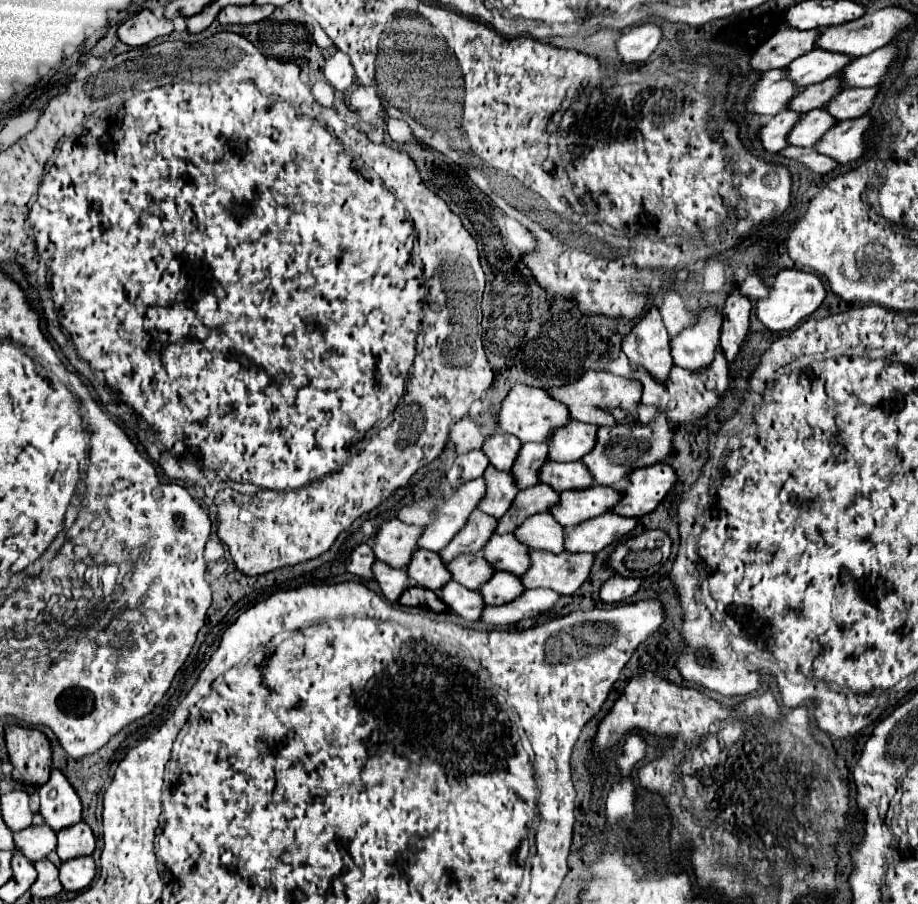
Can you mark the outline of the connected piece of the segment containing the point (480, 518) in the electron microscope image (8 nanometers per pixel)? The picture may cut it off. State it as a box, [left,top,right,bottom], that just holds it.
[441,511,497,561]

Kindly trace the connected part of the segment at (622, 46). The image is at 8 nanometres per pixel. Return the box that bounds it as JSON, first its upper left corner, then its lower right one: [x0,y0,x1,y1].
[617,21,663,63]

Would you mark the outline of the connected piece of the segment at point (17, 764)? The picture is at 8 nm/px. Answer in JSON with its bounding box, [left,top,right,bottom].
[5,725,51,785]

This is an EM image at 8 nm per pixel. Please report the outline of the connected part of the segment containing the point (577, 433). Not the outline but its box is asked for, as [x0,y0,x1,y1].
[547,421,597,461]

